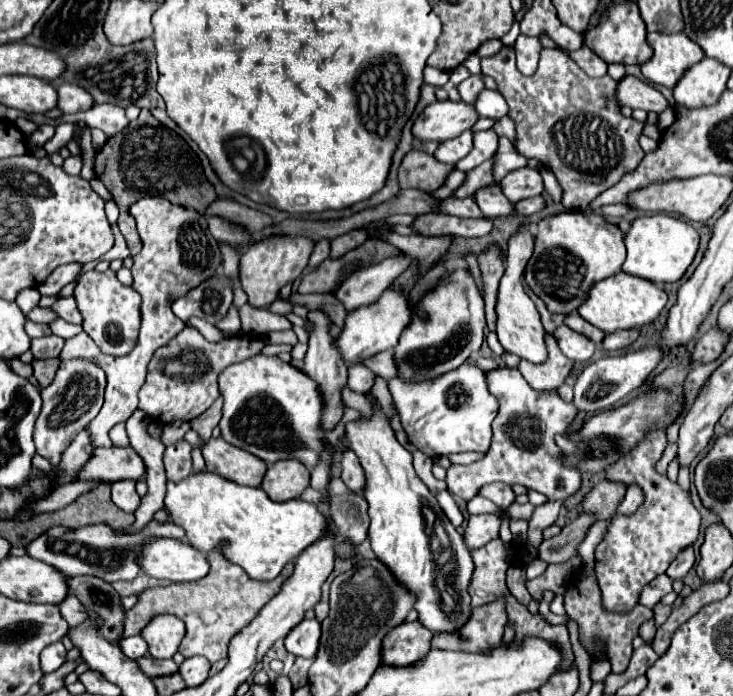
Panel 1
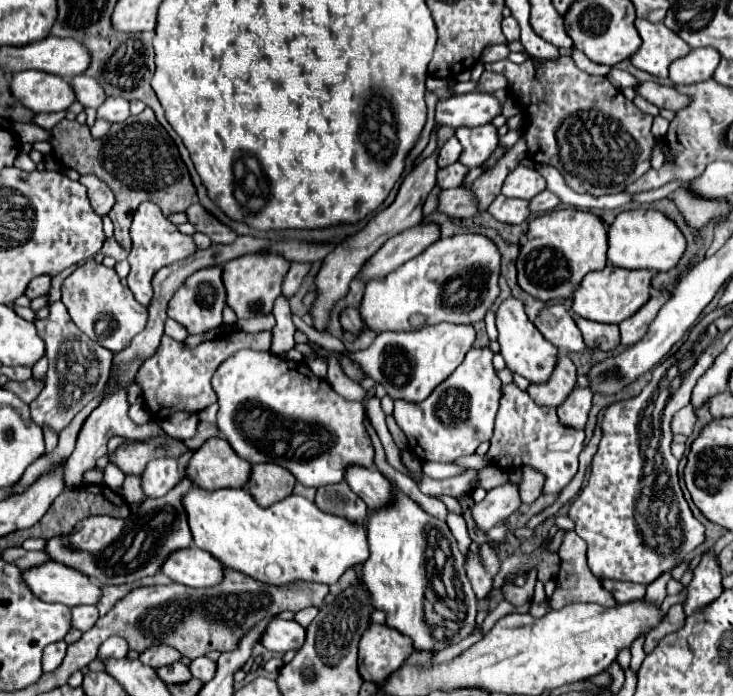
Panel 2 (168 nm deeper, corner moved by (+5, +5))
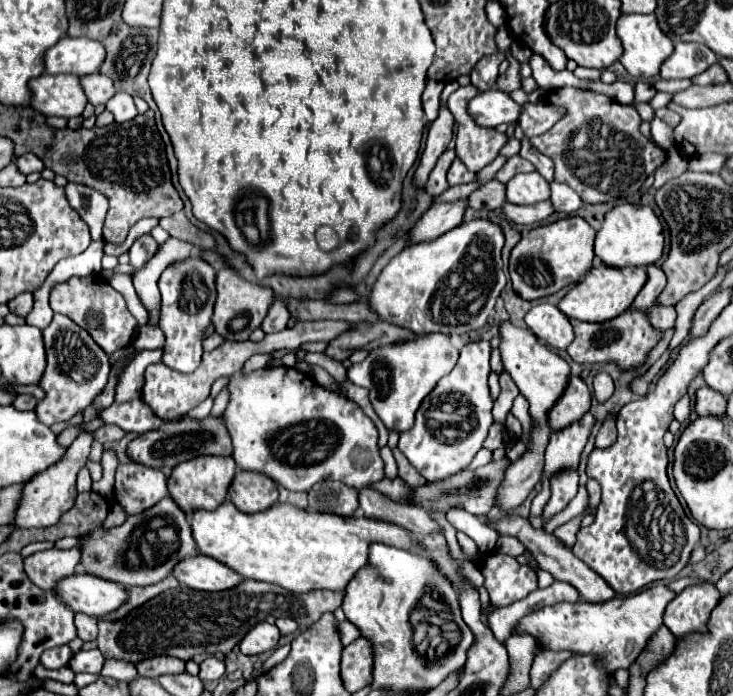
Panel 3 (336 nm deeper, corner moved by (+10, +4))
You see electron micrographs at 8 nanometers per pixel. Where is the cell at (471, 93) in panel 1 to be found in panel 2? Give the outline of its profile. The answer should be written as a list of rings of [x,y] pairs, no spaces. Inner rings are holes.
[[[484,71],[482,77],[478,79],[478,91],[484,91],[484,93],[494,93],[494,91],[504,89],[504,87],[506,87],[506,79],[498,73]]]

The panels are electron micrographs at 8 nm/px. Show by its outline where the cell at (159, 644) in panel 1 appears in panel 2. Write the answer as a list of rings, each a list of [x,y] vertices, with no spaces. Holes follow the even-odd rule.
[[[154,645],[154,647],[148,647],[144,653],[140,653],[140,661],[144,665],[150,665],[150,667],[162,667],[162,665],[170,665],[174,661],[178,661],[182,655],[170,647],[170,645]]]

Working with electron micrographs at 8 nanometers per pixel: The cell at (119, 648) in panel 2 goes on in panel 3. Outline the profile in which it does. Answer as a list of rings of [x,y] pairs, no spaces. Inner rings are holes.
[[[81,650],[81,652],[77,652],[77,654],[71,658],[69,668],[71,668],[75,674],[79,674],[79,672],[99,674],[101,668],[103,668],[103,662],[105,662],[105,658],[103,658],[103,654],[101,654],[99,650],[89,650],[89,652]]]

